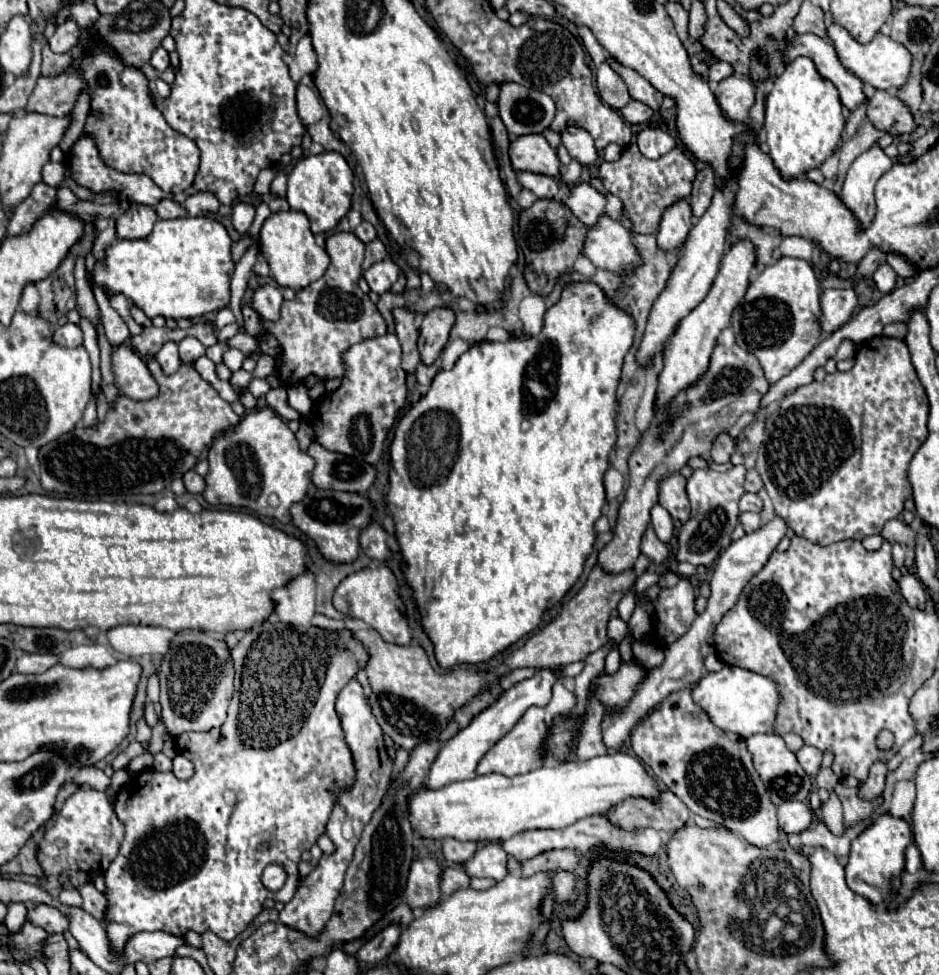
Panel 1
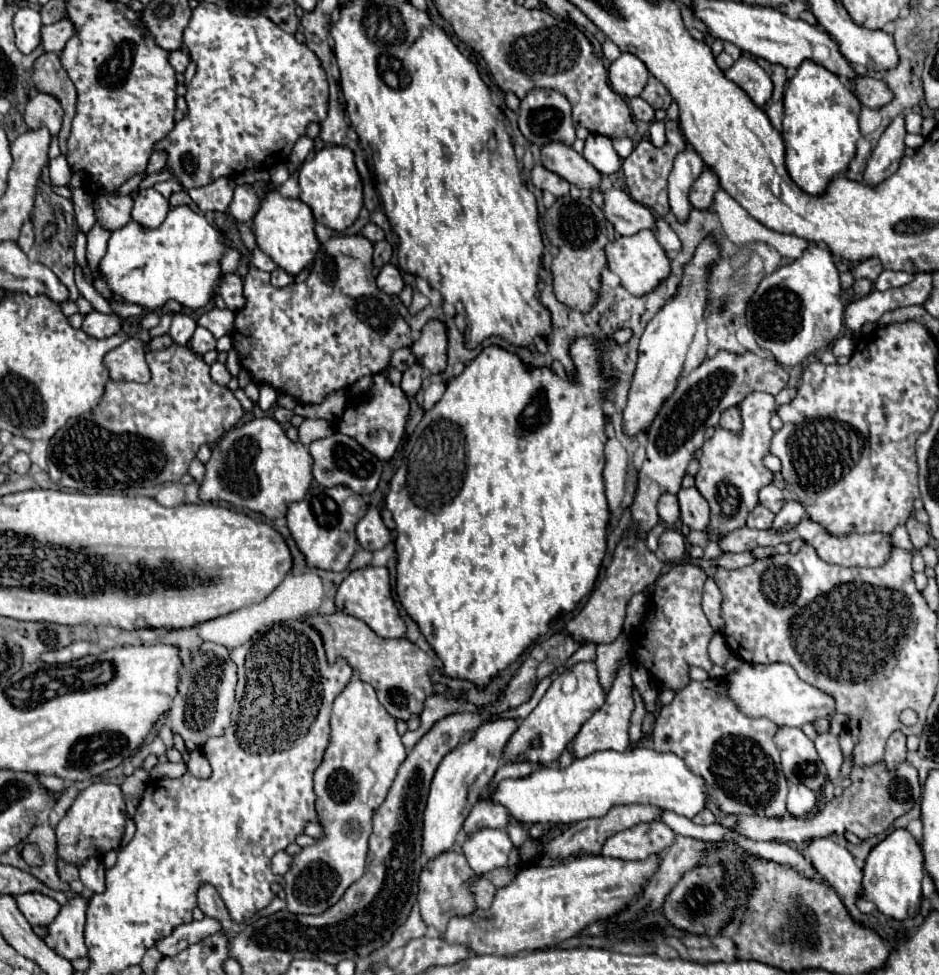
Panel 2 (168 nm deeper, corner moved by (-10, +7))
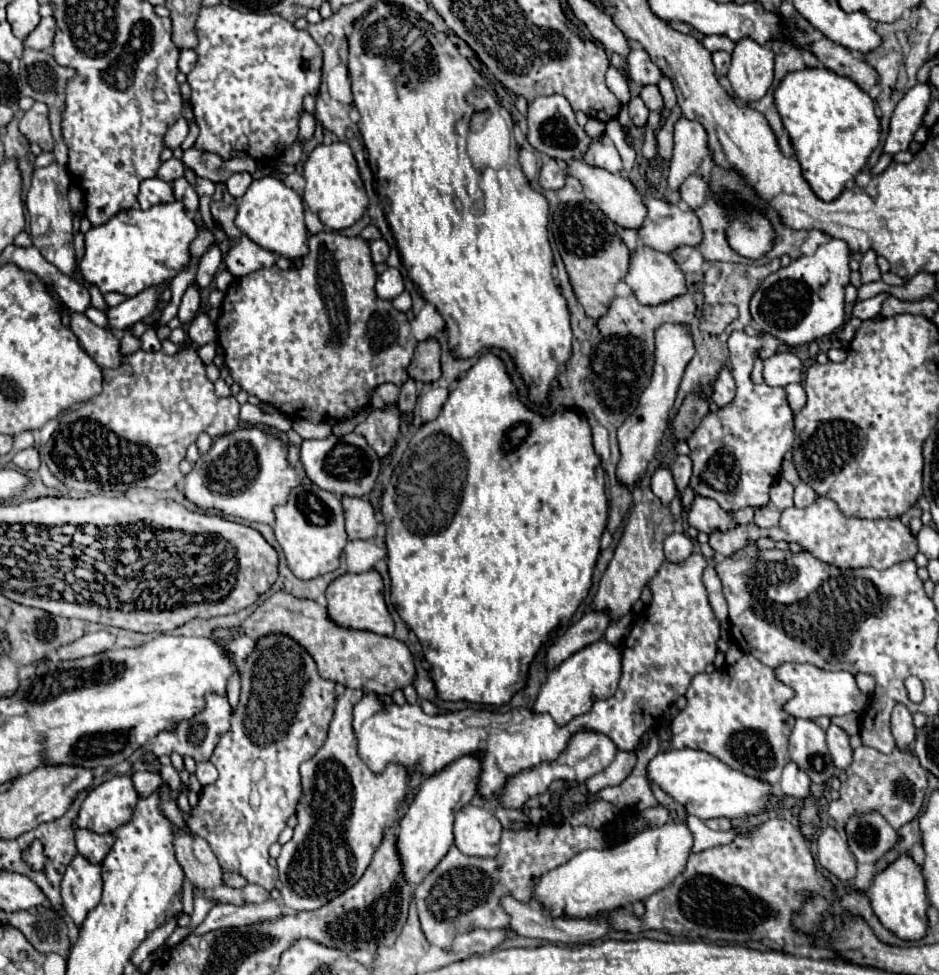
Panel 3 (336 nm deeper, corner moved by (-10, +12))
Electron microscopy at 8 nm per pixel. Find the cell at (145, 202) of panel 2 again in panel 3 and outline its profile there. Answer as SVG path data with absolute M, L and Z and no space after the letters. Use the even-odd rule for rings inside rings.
M148 178L140 184L140 194L138 194L138 202L142 210L148 210L154 204L160 202L174 202L174 194L172 194L172 184L164 182L160 178Z

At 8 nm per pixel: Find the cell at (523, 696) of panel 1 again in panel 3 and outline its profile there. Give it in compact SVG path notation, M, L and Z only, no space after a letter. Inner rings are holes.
M462 756L454 764L446 766L442 772L428 776L420 782L420 790L410 802L406 814L402 816L396 834L396 850L402 864L402 876L408 884L420 884L454 844L452 834L454 816L476 796L478 776L480 776L478 758Z

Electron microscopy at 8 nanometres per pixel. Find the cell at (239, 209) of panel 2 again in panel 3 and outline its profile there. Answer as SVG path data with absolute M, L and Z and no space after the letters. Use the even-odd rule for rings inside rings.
M238 172L238 174L232 174L228 180L226 180L226 190L234 196L234 198L240 198L244 196L246 188L250 186L252 182L252 176L248 172Z

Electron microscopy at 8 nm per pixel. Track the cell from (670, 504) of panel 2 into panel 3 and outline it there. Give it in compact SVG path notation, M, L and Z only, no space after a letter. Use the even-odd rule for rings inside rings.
M660 464L656 472L652 474L652 492L664 502L670 504L670 500L676 496L676 486L672 480L672 472L666 464Z

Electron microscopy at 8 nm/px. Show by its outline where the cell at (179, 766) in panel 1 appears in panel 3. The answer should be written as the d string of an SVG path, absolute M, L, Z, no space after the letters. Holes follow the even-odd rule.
M202 762L202 764L196 764L198 770L196 770L196 778L200 780L202 786L208 786L208 784L214 784L218 780L218 770L214 768L212 762Z

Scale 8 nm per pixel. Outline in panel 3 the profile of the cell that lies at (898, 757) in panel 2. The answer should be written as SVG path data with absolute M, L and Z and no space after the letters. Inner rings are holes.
M896 704L892 712L892 736L898 748L906 748L914 740L912 712L904 704Z

